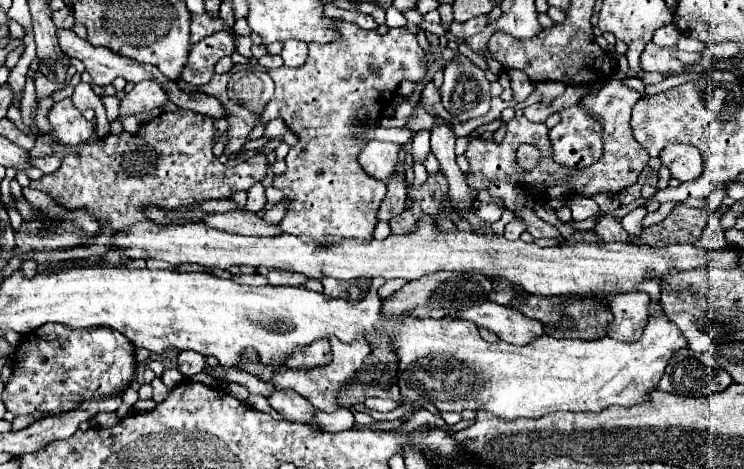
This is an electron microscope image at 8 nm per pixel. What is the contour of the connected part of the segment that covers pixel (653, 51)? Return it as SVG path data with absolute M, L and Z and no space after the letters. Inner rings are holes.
M653 42L641 54L641 68L645 72L685 72L687 64L677 60L677 46L657 46Z

